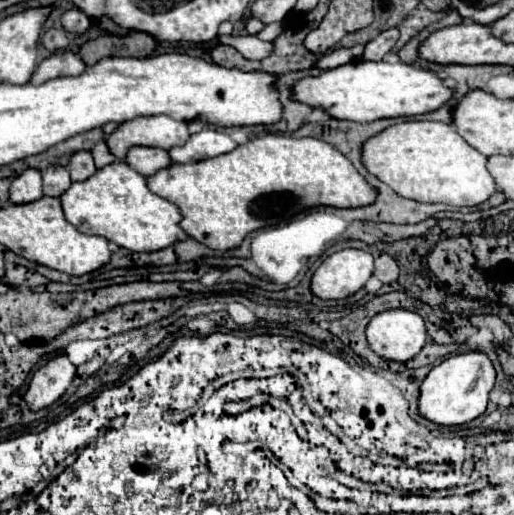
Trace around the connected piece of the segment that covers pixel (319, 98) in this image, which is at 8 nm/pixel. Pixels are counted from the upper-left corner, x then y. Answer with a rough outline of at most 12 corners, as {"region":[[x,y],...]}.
{"region":[[356,60],[292,86],[336,120],[440,108],[452,90],[404,62]]}

